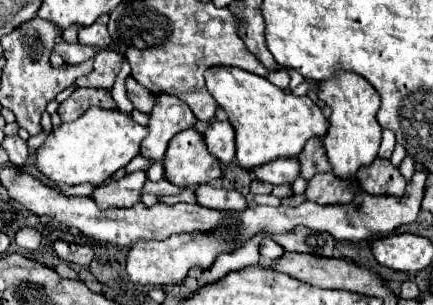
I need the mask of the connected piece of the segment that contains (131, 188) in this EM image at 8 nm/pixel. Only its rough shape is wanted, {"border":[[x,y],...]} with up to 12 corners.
{"border":[[140,170],[92,192],[100,208],[140,202],[146,172]]}

